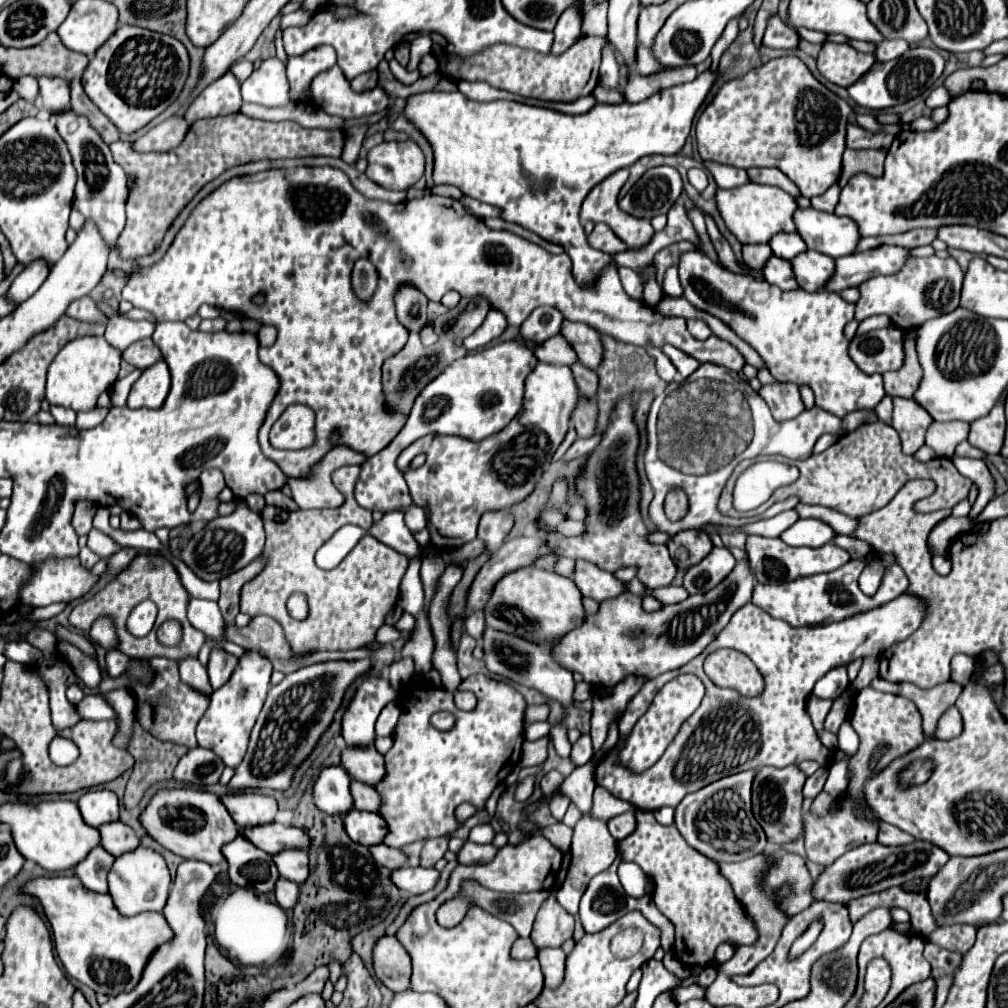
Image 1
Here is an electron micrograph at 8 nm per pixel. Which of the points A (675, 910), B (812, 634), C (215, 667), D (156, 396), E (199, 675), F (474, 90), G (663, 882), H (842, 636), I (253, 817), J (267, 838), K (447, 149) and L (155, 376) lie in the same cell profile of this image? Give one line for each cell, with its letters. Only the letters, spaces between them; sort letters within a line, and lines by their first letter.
A G
B H
C
D L
E
F
I
J
K

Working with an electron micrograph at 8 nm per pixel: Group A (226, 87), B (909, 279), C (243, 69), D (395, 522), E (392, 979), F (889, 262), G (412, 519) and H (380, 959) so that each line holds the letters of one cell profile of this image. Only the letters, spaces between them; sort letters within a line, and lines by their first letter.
A
B
C
D
E H
F
G

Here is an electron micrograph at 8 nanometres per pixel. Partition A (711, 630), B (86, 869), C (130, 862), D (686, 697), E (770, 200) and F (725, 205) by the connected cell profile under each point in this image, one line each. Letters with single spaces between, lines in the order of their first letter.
A
B
C
D
E F

